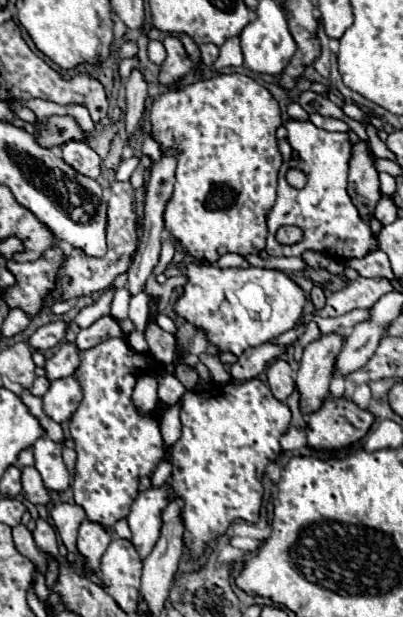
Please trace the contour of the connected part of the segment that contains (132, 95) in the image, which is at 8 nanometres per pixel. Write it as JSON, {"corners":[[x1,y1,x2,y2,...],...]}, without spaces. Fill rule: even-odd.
{"corners":[[134,69,128,83,126,83,126,139,132,139,138,123,140,123,140,117,144,113,144,99,146,99,146,81,144,81,144,75]]}

